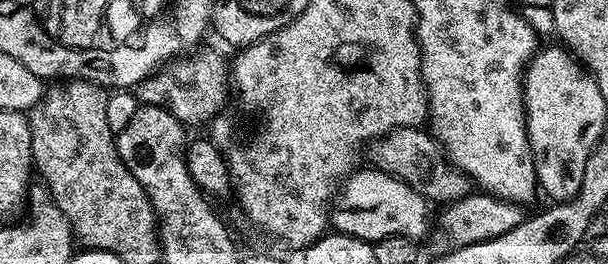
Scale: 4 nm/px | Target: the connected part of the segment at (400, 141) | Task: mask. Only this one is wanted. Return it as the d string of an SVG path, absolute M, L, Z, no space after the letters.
M411 125L390 130L385 137L367 146L366 161L369 166L381 169L383 173L388 173L391 177L406 183L429 203L457 201L474 189L466 174L450 164L436 138L424 127Z

